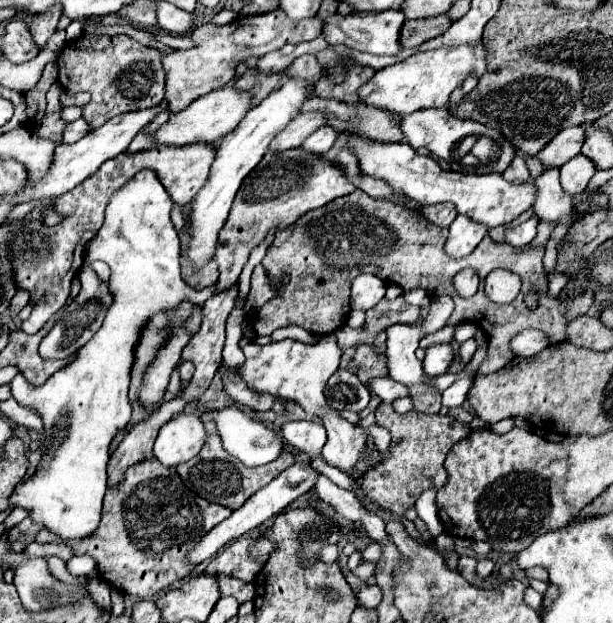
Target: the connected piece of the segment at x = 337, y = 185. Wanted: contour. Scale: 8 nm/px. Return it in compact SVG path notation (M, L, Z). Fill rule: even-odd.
M302 147L278 153L266 151L262 165L258 165L258 169L252 169L250 177L242 181L242 189L238 189L234 197L230 217L220 229L218 249L214 251L214 261L220 269L218 291L228 289L238 281L252 249L258 247L272 229L286 229L286 225L294 225L294 221L298 221L298 217L304 213L320 209L322 205L342 195L350 195L356 189L358 185L346 177L346 171L338 163L326 161L322 155L304 151Z

